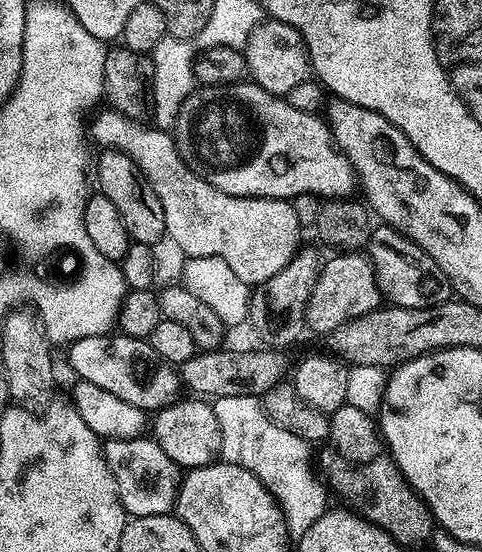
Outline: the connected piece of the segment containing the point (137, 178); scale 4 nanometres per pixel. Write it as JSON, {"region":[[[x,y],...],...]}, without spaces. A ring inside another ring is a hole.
{"region":[[[103,150],[98,153],[99,161],[93,164],[93,180],[99,183],[98,191],[113,206],[117,206],[117,214],[121,214],[121,222],[125,222],[125,230],[129,230],[132,241],[136,244],[158,245],[159,239],[167,236],[165,226],[165,210],[161,210],[161,202],[157,194],[153,194],[153,186],[149,186],[139,167],[130,160],[125,152]]]}

